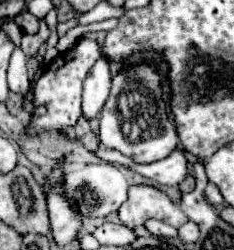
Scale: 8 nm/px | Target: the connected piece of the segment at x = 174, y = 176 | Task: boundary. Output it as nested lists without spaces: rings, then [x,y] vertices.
[[[175,150],[153,164],[137,164],[137,174],[163,186],[177,186],[187,176],[187,160],[181,150]]]

